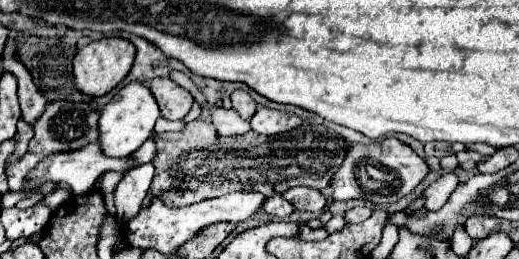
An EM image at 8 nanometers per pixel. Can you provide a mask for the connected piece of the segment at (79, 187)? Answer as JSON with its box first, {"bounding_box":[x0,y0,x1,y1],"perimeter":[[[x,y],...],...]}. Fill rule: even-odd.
{"bounding_box":[21,144,131,194],"perimeter":[[[87,144],[79,150],[69,150],[69,152],[57,152],[57,154],[51,154],[47,156],[43,162],[39,162],[29,174],[27,174],[27,182],[25,188],[21,188],[21,192],[27,192],[27,190],[37,190],[39,186],[43,186],[45,182],[63,182],[63,184],[69,184],[71,186],[71,192],[73,194],[85,194],[87,190],[91,190],[91,186],[95,184],[95,180],[105,172],[105,170],[119,170],[123,172],[127,166],[131,164],[129,158],[107,158],[101,150],[99,150],[99,144]]]}

